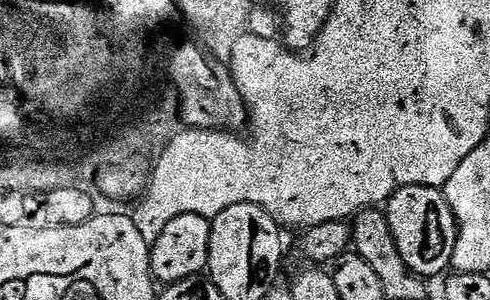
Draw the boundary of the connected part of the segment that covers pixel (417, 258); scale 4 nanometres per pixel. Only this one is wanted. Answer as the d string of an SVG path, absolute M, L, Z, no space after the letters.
M425 185L402 187L386 203L386 212L398 255L402 255L403 262L412 273L431 279L439 273L449 272L454 243L458 239L458 227L454 211L440 189Z

